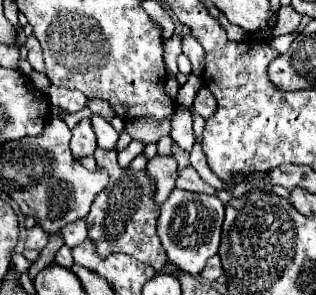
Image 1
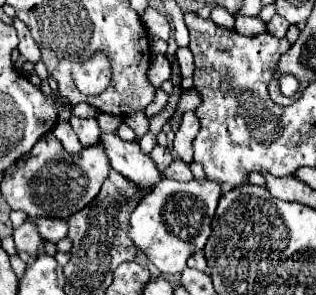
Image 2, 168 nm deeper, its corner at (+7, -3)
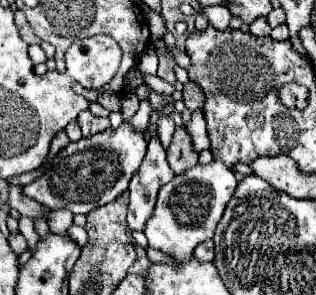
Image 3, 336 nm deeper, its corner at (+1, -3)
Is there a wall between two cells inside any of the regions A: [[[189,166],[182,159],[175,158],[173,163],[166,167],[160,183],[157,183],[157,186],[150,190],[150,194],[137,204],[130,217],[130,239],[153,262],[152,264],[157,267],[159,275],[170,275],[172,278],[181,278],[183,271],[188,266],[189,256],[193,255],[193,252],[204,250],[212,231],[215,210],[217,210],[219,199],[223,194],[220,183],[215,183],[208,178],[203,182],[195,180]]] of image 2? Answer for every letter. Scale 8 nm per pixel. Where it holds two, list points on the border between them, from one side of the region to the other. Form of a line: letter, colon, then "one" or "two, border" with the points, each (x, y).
A: two, border (164, 176), (181, 182), (193, 180)

